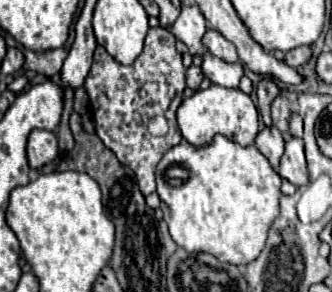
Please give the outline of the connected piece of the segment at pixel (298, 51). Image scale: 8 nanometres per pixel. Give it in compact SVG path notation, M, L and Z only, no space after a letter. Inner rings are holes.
M298 46L286 53L284 61L287 65L297 68L298 66L304 64L310 56L312 56L310 46Z

